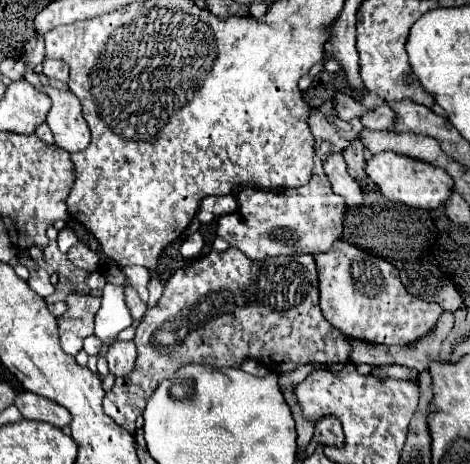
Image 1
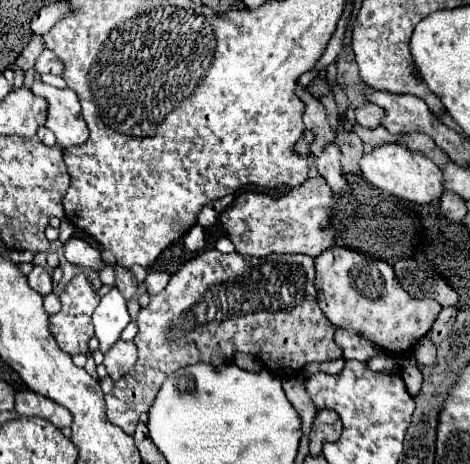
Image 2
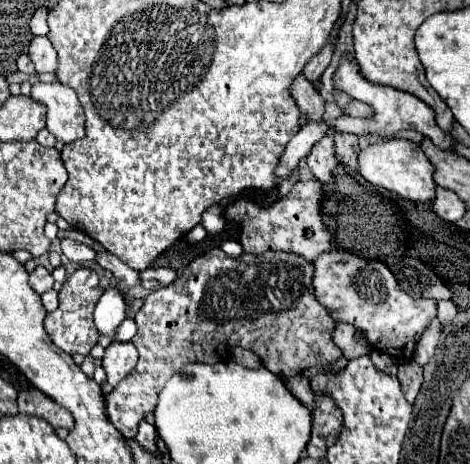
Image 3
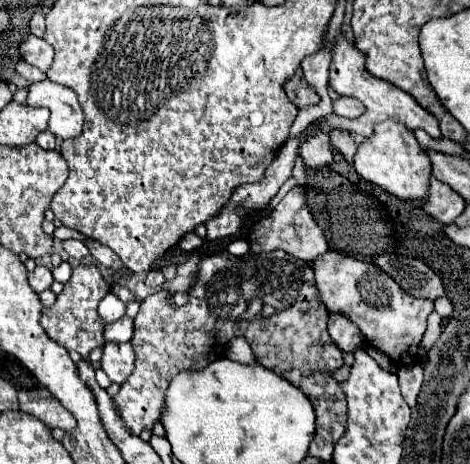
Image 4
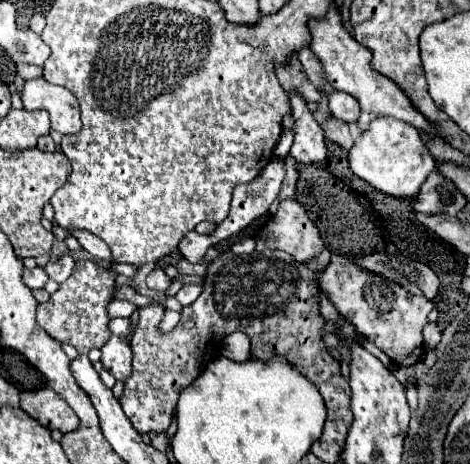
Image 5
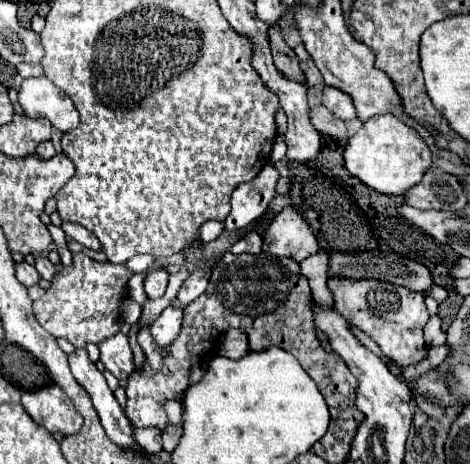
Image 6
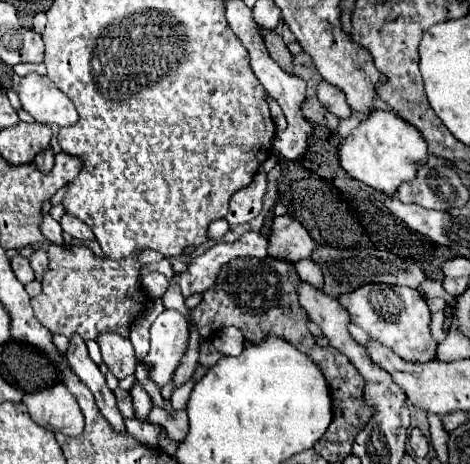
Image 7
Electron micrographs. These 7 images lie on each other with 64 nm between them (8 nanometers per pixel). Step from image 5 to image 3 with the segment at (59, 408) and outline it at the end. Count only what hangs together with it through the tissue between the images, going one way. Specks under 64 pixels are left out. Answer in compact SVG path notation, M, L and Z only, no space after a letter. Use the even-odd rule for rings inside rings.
M30 387L20 390L17 394L17 405L20 414L44 418L54 428L68 428L70 430L74 424L74 418L66 408L62 408L60 404L56 404L52 398L48 398L46 394L42 394L36 388Z

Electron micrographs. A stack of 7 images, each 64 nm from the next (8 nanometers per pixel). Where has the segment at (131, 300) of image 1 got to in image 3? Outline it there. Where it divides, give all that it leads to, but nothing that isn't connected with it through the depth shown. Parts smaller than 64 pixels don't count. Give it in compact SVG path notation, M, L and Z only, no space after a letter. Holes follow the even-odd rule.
M98 254L98 264L102 266L102 268L108 268L114 276L116 276L116 286L118 286L118 290L122 292L122 294L128 294L128 290L130 288L134 288L136 286L136 282L138 282L138 272L136 270L132 270L130 266L126 266L122 260L118 260L116 256L112 256L112 254Z

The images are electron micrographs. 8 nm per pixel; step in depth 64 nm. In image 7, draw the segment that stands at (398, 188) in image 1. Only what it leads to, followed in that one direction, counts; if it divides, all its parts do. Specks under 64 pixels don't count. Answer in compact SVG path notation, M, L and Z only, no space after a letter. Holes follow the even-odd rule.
M372 110L366 120L340 146L340 166L356 180L384 192L396 194L398 186L416 178L418 168L428 162L428 146L420 132L388 110Z

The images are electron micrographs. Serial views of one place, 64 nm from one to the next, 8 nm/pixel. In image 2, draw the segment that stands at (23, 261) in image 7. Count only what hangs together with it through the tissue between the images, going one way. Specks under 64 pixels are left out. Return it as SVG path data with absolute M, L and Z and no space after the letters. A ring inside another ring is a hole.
M34 265L30 274L28 274L28 284L42 296L48 296L52 292L52 280L46 268L40 265Z

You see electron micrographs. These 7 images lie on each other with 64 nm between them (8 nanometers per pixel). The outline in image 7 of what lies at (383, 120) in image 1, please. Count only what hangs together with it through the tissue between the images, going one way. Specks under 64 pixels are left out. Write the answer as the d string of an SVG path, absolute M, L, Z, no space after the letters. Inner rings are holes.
M320 82L318 84L318 100L322 102L322 106L326 106L338 118L350 118L352 116L352 108L346 102L344 92L338 90L338 88L334 88L328 82Z

